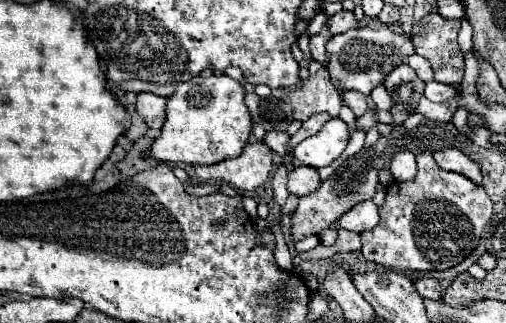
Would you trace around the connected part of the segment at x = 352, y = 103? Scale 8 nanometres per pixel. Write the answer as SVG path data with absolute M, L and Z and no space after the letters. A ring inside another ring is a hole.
M349 90L349 94L343 94L343 98L349 104L349 108L355 112L355 116L361 116L367 110L367 98L363 94Z

